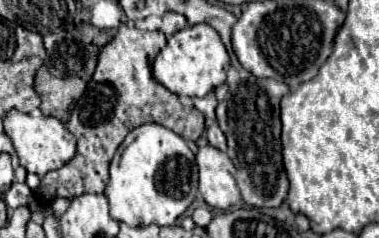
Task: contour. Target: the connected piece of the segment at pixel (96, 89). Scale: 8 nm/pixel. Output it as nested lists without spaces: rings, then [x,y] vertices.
[[[122,24],[118,34],[108,42],[100,56],[96,72],[84,92],[84,96],[78,100],[78,106],[74,106],[68,130],[78,140],[76,156],[62,166],[60,170],[54,170],[46,174],[34,190],[36,198],[54,200],[54,198],[76,198],[84,192],[102,194],[108,184],[108,166],[112,156],[116,154],[116,148],[122,144],[126,134],[134,130],[140,124],[156,122],[164,124],[166,128],[174,130],[186,140],[198,140],[204,132],[204,116],[196,108],[184,108],[176,94],[166,90],[160,82],[152,76],[152,58],[166,46],[166,36],[162,32],[142,32],[138,28],[132,28],[128,24]]]

